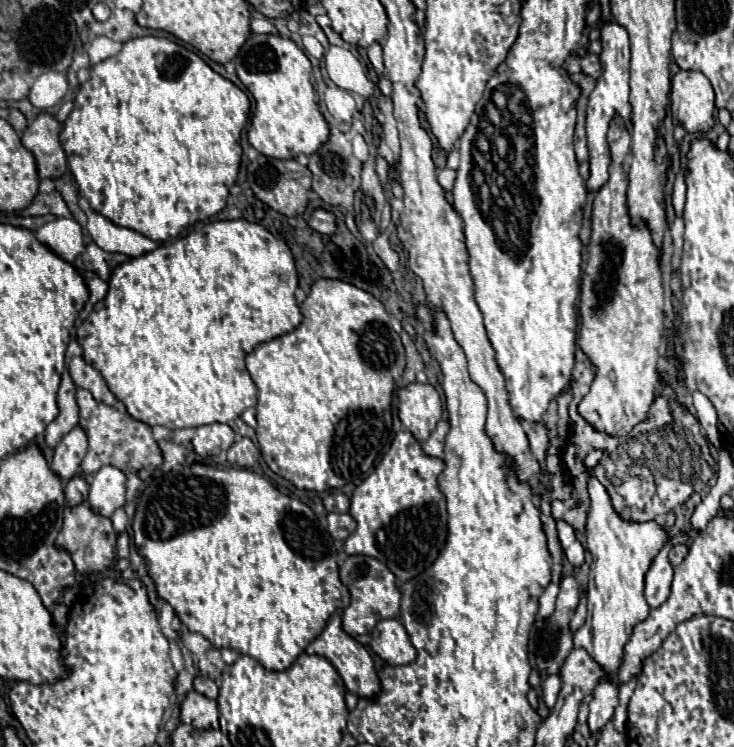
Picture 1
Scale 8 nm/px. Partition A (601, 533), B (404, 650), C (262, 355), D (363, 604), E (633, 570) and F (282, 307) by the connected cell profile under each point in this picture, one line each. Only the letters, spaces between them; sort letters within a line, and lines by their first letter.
A E
B
C
D
F

